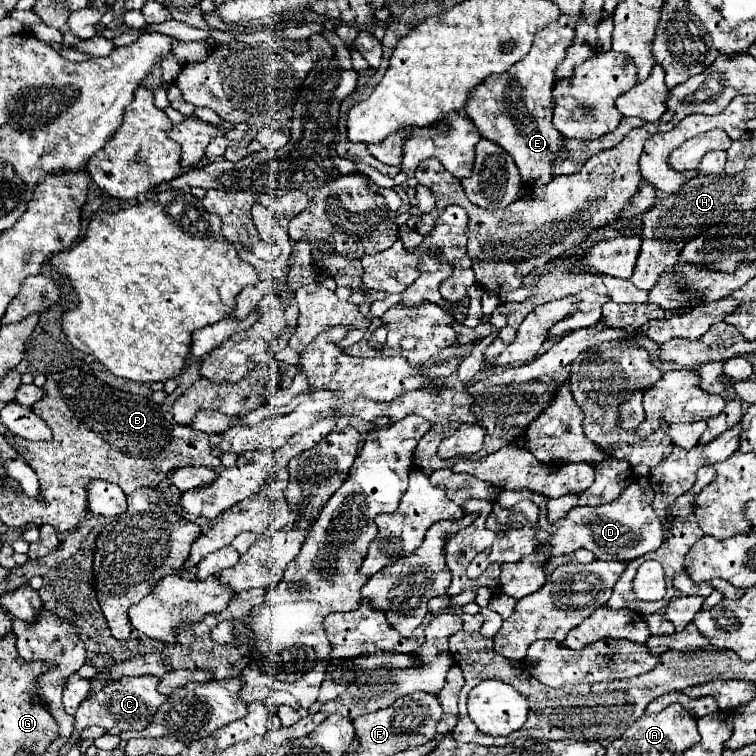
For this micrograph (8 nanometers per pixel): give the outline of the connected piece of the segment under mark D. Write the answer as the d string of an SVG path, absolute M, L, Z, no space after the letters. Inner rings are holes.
M640 476L638 482L634 480L614 502L606 504L606 506L582 506L582 508L574 508L570 510L570 514L566 518L562 518L562 522L558 522L558 526L550 526L546 522L546 498L538 496L538 494L528 494L528 492L516 492L516 490L504 490L498 498L498 502L502 506L514 506L516 502L528 498L532 502L536 502L540 506L540 518L538 518L538 540L540 546L538 550L542 550L548 556L558 556L558 554L566 554L578 548L586 548L592 550L596 554L598 560L624 560L630 562L634 558L644 556L646 552L654 552L656 548L660 548L660 544L666 538L666 530L660 522L660 518L656 516L654 508L652 508L652 498L654 492L650 490L650 482L646 476ZM550 540L550 546L544 546L544 542Z

